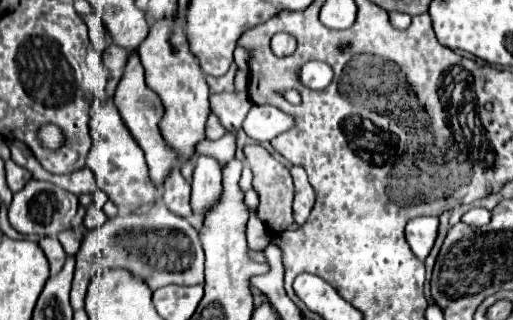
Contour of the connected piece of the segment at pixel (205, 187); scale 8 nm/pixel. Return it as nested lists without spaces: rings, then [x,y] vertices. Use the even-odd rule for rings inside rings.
[[[198,156],[192,180],[192,208],[194,208],[192,224],[198,230],[202,226],[206,208],[218,200],[220,192],[222,192],[222,178],[218,160],[212,156]]]

